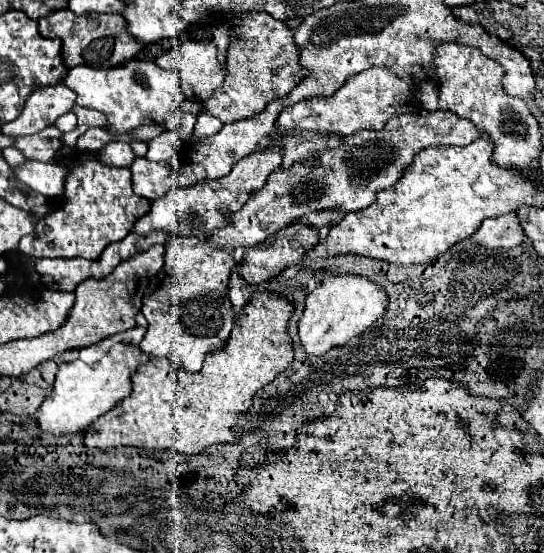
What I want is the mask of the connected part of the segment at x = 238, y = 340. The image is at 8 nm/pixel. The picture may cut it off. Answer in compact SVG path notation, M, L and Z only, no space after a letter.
M255 292L249 304L243 308L239 326L231 332L227 346L219 352L209 354L201 372L189 374L173 366L167 358L151 358L131 374L133 392L129 394L129 398L119 402L105 416L97 418L97 422L93 422L85 430L83 444L101 452L107 452L117 446L137 446L145 450L173 450L179 454L199 454L203 448L213 444L237 444L241 438L235 432L239 428L237 420L253 406L253 394L273 382L273 378L293 362L293 346L287 334L287 322L291 314L293 306L283 296Z

